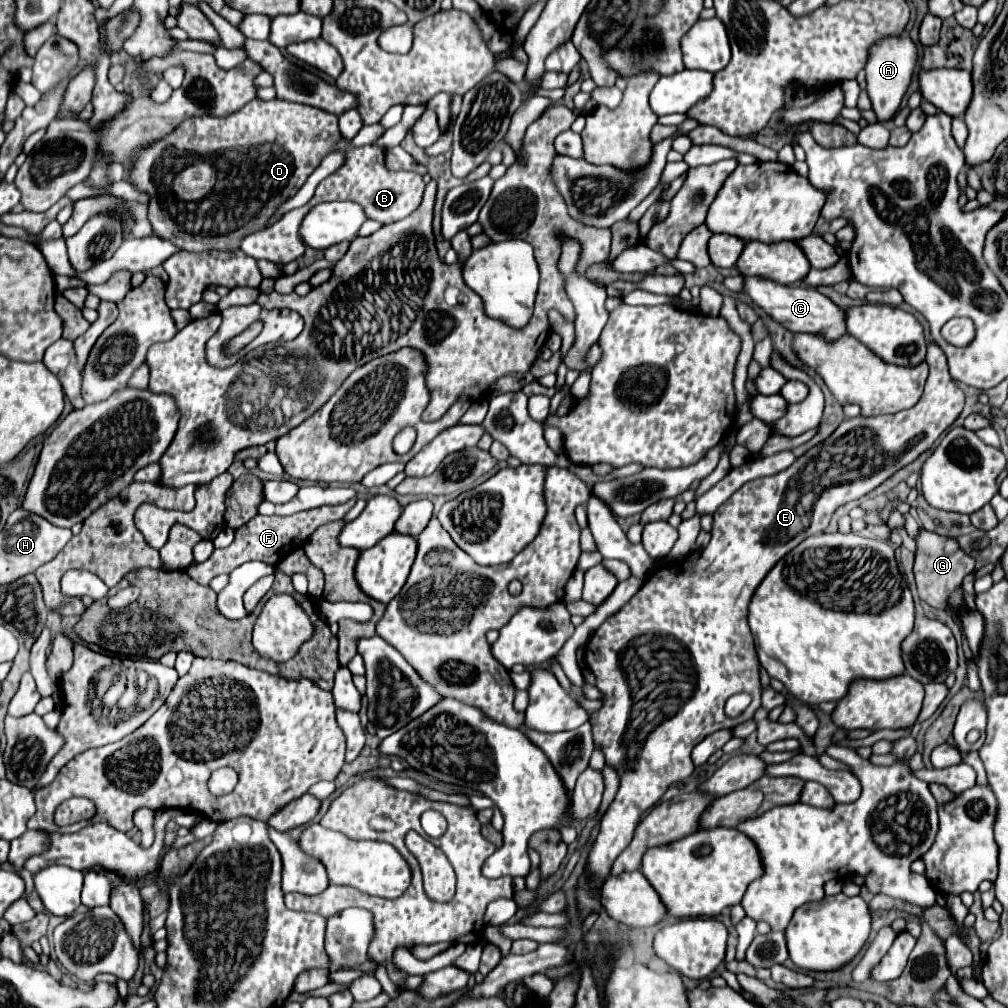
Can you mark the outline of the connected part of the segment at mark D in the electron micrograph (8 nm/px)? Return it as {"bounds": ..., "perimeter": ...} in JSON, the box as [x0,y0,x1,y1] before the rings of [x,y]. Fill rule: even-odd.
{"bounds":[133,98,341,252],"perimeter":[[[259,98],[251,100],[249,104],[245,104],[239,112],[227,116],[227,118],[215,118],[215,116],[201,116],[201,118],[189,118],[185,120],[171,136],[167,136],[161,142],[155,142],[151,146],[139,148],[137,150],[137,160],[135,160],[135,168],[133,168],[133,182],[141,192],[149,192],[151,194],[151,202],[149,202],[149,220],[153,226],[153,232],[165,240],[171,240],[173,244],[177,244],[181,250],[189,250],[189,252],[203,252],[203,250],[235,250],[239,248],[243,236],[257,232],[261,228],[265,228],[267,220],[273,216],[273,212],[277,210],[279,204],[283,204],[287,198],[295,196],[297,190],[305,184],[305,180],[309,178],[309,174],[319,166],[319,162],[331,152],[333,144],[341,138],[339,132],[339,124],[337,124],[337,116],[335,114],[327,114],[319,108],[313,106],[305,106],[305,104],[295,104],[295,102],[285,102],[285,100],[269,100],[263,102]]]}

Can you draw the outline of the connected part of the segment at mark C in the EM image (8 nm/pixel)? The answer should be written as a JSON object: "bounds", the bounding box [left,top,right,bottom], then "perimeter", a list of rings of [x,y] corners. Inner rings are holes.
{"bounds":[745,278,847,340],"perimeter":[[[745,278],[745,294],[763,308],[773,320],[783,324],[791,332],[801,334],[821,334],[825,340],[839,340],[843,334],[847,334],[845,328],[845,310],[839,308],[835,302],[831,302],[827,296],[817,292],[815,288],[803,288],[803,286],[783,286],[765,278]]]}

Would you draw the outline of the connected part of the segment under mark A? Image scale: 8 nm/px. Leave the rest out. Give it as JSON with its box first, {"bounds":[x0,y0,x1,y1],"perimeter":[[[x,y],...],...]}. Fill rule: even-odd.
{"bounds":[865,34,917,122],"perimeter":[[[903,34],[899,38],[885,38],[871,48],[871,56],[865,66],[867,92],[871,98],[871,108],[873,108],[879,122],[891,120],[895,116],[895,112],[899,110],[901,100],[909,88],[915,62],[917,62],[917,48],[907,34]]]}

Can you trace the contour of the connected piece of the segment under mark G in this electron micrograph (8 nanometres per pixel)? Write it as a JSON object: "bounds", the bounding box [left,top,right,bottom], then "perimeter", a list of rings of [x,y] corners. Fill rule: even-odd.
{"bounds":[915,530,975,618],"perimeter":[[[921,530],[917,538],[917,556],[915,556],[915,582],[917,582],[917,592],[923,602],[927,602],[931,608],[947,610],[957,618],[957,612],[949,606],[949,596],[955,592],[955,588],[961,586],[961,580],[975,570],[975,560],[965,554],[955,538],[949,536],[939,536],[935,532]]]}

